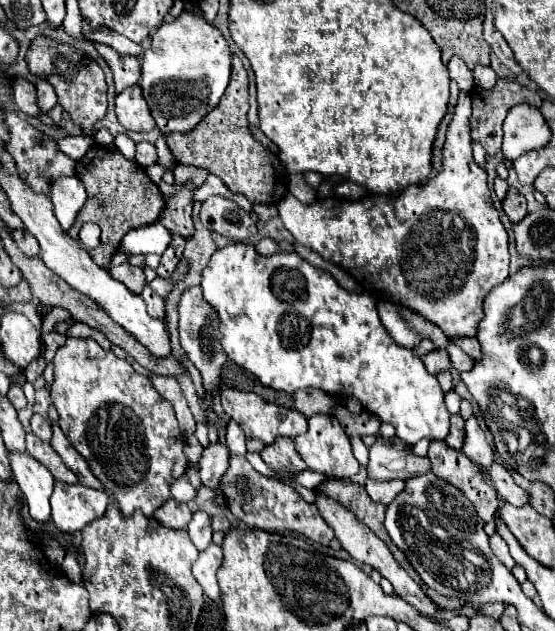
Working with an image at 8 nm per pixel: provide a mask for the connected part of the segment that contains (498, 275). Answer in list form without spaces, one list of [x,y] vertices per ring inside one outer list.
[[[461,90],[453,122],[447,130],[447,142],[443,148],[443,170],[425,184],[409,186],[397,198],[367,194],[361,200],[349,202],[345,198],[331,196],[315,200],[311,204],[303,204],[287,192],[285,198],[277,204],[283,224],[293,234],[297,244],[307,246],[321,258],[341,266],[375,300],[415,310],[415,314],[421,314],[423,318],[439,326],[447,334],[447,338],[475,336],[477,326],[483,320],[485,296],[491,292],[493,286],[501,284],[509,276],[507,230],[499,220],[499,212],[493,208],[487,188],[487,174],[473,160],[469,118],[471,96],[469,92]]]

